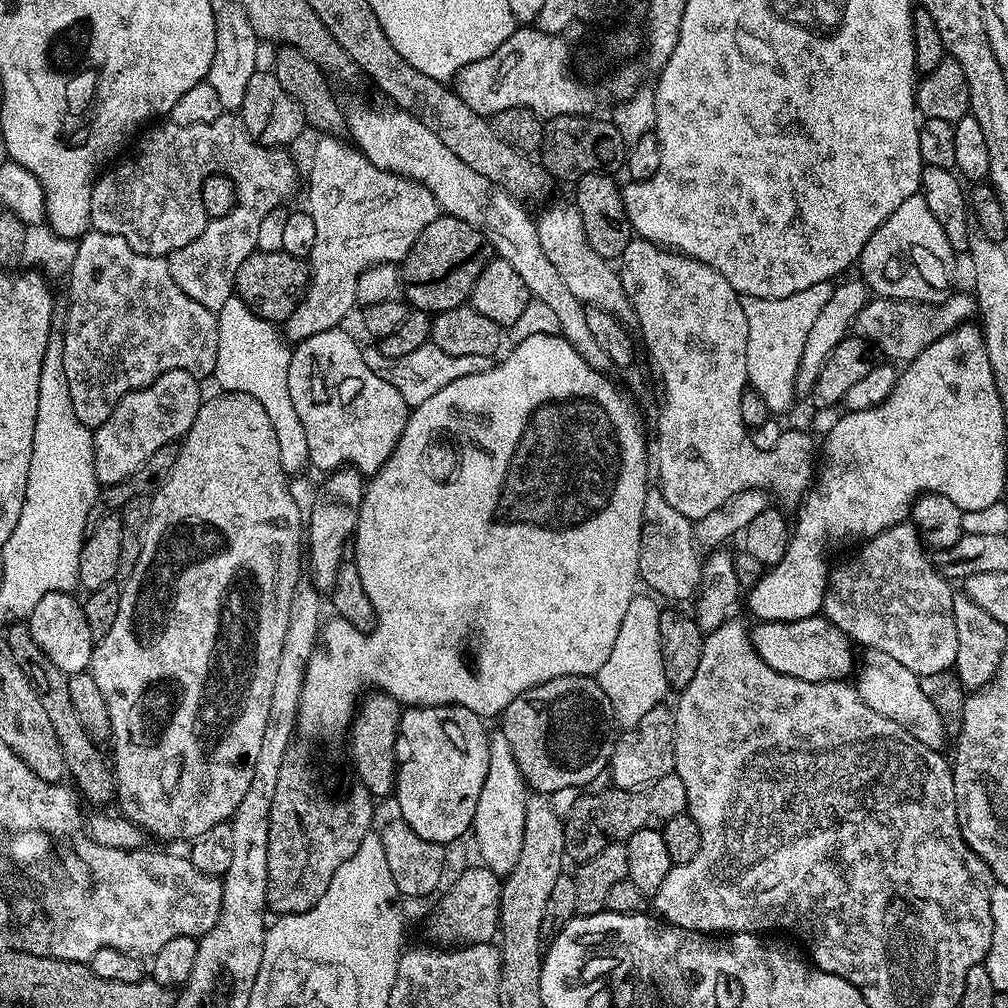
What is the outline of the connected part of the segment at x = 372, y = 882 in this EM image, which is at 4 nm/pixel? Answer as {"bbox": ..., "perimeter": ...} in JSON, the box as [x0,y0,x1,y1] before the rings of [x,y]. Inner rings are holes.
{"bbox":[269,830,404,1000],"perimeter":[[[373,830],[362,838],[354,856],[338,866],[326,893],[314,907],[298,914],[279,915],[269,927],[272,936],[282,936],[284,946],[294,946],[312,958],[350,960],[358,968],[360,982],[364,980],[362,984],[366,984],[366,994],[382,1000],[390,998],[393,992],[400,953],[404,950],[404,912],[400,903],[402,897],[387,865],[386,850],[379,833]],[[360,956],[370,956],[370,962],[360,962]]]}

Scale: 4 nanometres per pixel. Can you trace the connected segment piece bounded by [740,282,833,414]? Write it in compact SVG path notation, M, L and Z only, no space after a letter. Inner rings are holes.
M818 282L818 286L810 286L810 290L790 294L790 298L767 300L753 296L740 297L749 330L746 345L748 383L761 396L762 401L766 402L772 414L790 411L792 403L798 399L796 375L802 362L802 350L806 347L806 338L809 337L822 306L830 302L832 289L831 283Z

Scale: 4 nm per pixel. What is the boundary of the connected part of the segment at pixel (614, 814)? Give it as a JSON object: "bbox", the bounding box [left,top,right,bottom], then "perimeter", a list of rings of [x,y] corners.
{"bbox":[563,774,688,861],"perimeter":[[[675,774],[647,784],[645,788],[626,790],[605,786],[601,792],[587,792],[573,799],[563,817],[564,855],[569,861],[594,858],[598,850],[606,850],[609,842],[627,842],[630,834],[643,828],[663,829],[670,818],[682,814],[688,807],[686,786],[682,786],[682,778]]]}

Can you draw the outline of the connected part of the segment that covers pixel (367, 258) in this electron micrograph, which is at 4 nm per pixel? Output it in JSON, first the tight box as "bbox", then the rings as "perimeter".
{"bbox":[286,134,441,342],"perimeter":[[[324,134],[319,137],[320,141],[312,148],[312,165],[308,168],[308,204],[306,211],[310,214],[310,218],[314,218],[314,250],[310,257],[310,279],[308,288],[304,292],[304,296],[300,300],[300,304],[294,310],[294,314],[286,322],[286,336],[289,341],[299,342],[310,338],[314,334],[322,334],[331,328],[341,327],[348,316],[351,308],[357,307],[356,291],[358,290],[358,278],[371,266],[371,264],[396,264],[403,261],[407,252],[414,246],[414,242],[418,242],[418,234],[422,234],[422,230],[426,230],[426,226],[430,226],[430,222],[434,222],[436,217],[441,215],[440,204],[434,198],[434,194],[430,194],[430,190],[426,190],[426,186],[422,186],[418,182],[408,180],[404,176],[399,176],[393,172],[382,170],[378,166],[374,166],[361,153],[360,149],[353,146],[347,139],[341,138],[336,134]]]}

